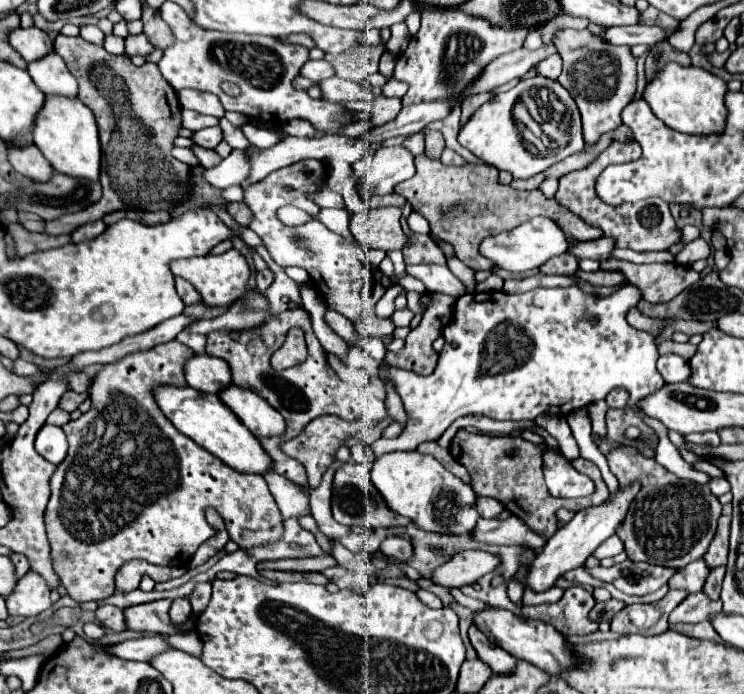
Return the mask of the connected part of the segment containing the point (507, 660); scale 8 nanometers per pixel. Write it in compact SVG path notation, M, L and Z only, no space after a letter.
M475 625L469 627L469 639L479 659L487 663L495 673L509 673L515 667L517 659L513 655L507 655L507 651L503 651L501 647L491 647L491 643L487 643L485 635Z

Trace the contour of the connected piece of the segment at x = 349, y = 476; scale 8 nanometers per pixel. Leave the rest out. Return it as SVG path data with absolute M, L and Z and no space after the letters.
M343 463L333 479L333 517L335 521L353 527L353 525L365 525L371 529L377 527L407 527L411 519L403 515L395 515L395 511L387 509L385 499L379 495L375 485L371 483L371 465L361 463Z

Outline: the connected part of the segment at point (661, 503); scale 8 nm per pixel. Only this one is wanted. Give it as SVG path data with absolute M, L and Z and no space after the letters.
M623 445L615 447L607 455L611 473L619 479L619 485L641 481L643 487L633 499L625 521L621 523L617 537L625 545L625 553L631 561L645 561L665 567L685 567L691 561L705 555L711 539L717 531L717 519L721 517L721 503L707 485L697 485L687 479L679 479L655 459L645 457L639 447Z

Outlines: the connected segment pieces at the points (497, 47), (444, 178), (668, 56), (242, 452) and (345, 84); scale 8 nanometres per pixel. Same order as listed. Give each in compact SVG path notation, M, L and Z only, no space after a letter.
M429 13L421 15L421 29L411 37L409 47L396 60L393 76L405 81L409 91L403 97L403 105L433 101L441 97L455 97L461 93L479 71L495 57L515 51L523 45L527 29L499 29L485 19L469 17L465 13Z
M425 153L415 157L417 173L399 183L395 193L403 195L413 211L421 213L435 237L447 239L455 247L457 259L461 259L473 271L491 271L493 263L479 255L479 243L487 235L509 231L533 217L549 217L553 219L561 231L569 233L577 241L599 239L603 235L601 229L587 225L581 217L573 215L569 209L561 207L555 199L547 199L541 191L519 191L511 185L503 185L499 181L499 171L489 165L471 165L465 163L461 167L447 167L439 159L431 159Z
M661 41L661 43L653 45L649 55L647 55L647 59L645 59L645 79L647 79L647 83L651 83L651 79L655 79L655 75L667 63L679 63L683 67L689 67L691 65L691 57L687 53L681 53L681 51L673 49L667 41Z
M157 387L155 399L165 417L187 437L191 437L197 445L219 457L225 465L237 469L239 473L263 473L271 471L273 459L263 449L259 439L251 435L247 427L239 421L235 413L229 411L229 407L217 397L217 395L195 395L195 389L191 387Z
M337 75L325 79L319 83L321 87L321 93L323 93L323 101L333 101L333 103L343 103L343 101L371 101L373 95L369 89L353 83L353 81L347 81L347 79L341 79Z

